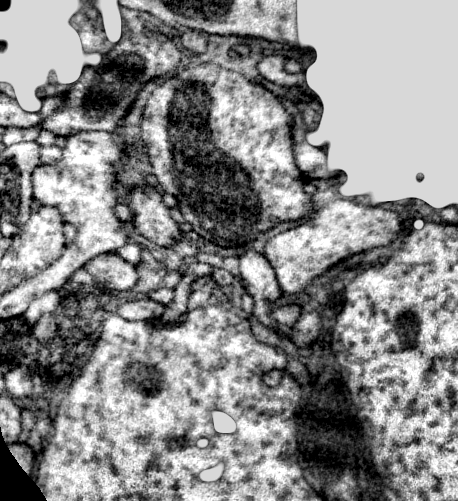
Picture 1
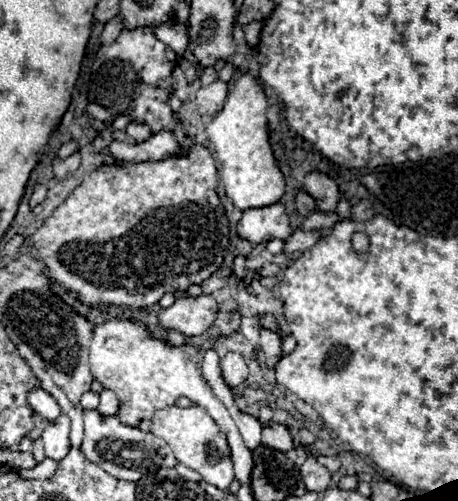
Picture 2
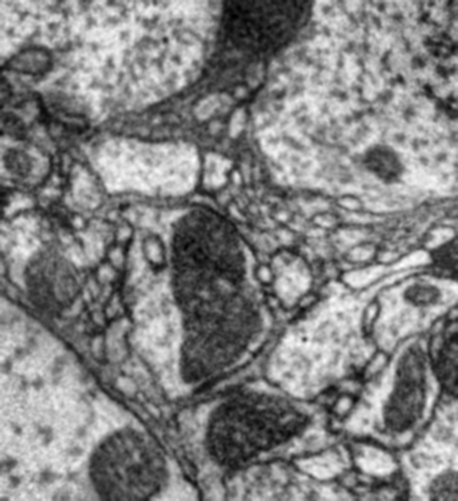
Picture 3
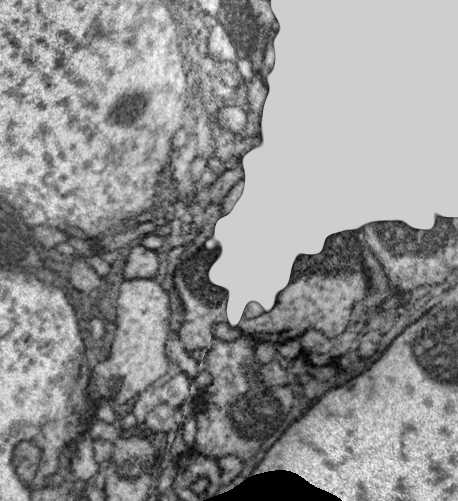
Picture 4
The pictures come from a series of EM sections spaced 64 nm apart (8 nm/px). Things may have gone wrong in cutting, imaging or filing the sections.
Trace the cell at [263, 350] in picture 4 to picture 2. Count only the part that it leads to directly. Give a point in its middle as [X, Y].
[138, 132]

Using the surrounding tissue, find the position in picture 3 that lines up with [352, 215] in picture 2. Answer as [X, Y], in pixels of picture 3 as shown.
[250, 88]

